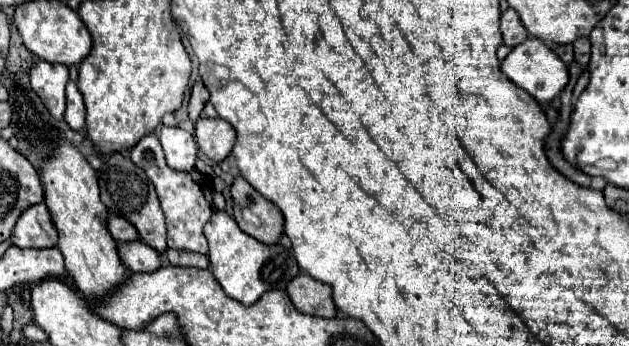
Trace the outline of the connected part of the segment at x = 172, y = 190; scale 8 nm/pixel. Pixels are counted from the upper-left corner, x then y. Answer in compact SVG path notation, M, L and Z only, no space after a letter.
M155 134L143 136L137 142L137 146L131 148L129 156L147 174L147 178L155 184L155 190L157 190L157 196L159 196L159 202L161 202L161 208L165 214L165 224L167 224L167 246L177 248L177 250L207 254L207 240L203 234L203 226L213 214L211 180L207 176L199 174L197 170L191 170L191 172L171 170L165 162L163 148Z

